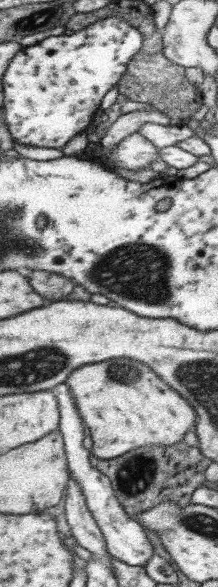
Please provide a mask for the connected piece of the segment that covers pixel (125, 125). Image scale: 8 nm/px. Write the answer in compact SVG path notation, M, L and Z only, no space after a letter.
M135 110L120 114L111 124L111 126L101 132L99 144L101 146L100 156L110 156L108 151L116 147L116 144L127 135L139 130L145 123L158 123L160 125L168 124L168 117L162 112L155 110Z

